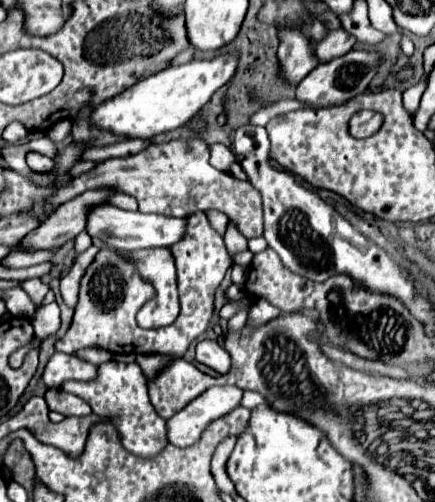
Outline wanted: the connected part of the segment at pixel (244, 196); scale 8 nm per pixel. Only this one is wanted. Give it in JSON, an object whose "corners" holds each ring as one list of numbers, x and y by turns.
{"corners":[[199,136,177,138,157,146,153,144,137,154,105,160,45,198,43,212,49,216,57,206,87,190,117,190,129,194,139,202,139,210,147,214,189,218,189,214,215,208,227,214,229,220,237,222,245,238,263,236,263,210,259,192,247,180,237,180,229,172,215,170,209,164,209,144]]}

